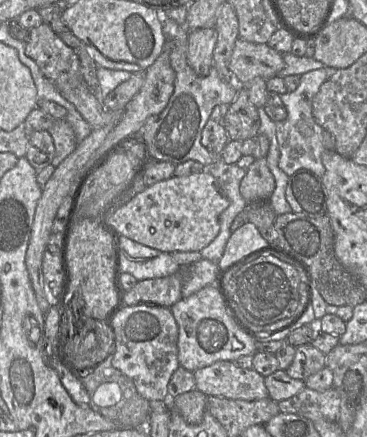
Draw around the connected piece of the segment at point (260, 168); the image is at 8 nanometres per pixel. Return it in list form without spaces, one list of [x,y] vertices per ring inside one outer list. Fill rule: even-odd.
[[[266,157],[255,159],[240,183],[240,193],[245,201],[269,200],[275,189],[275,179],[267,166]]]

